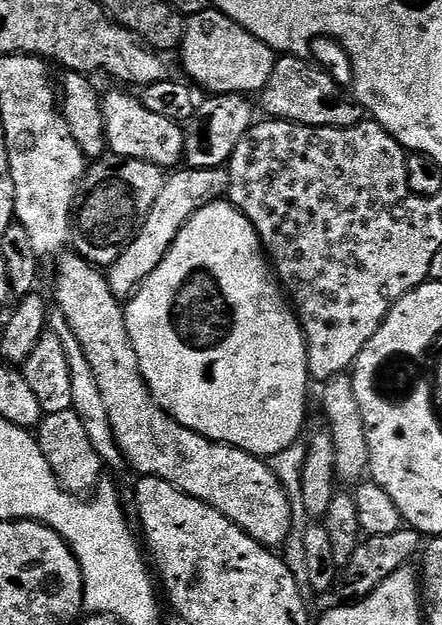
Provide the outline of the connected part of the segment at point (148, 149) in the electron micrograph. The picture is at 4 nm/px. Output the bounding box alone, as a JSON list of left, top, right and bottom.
[101,91,184,169]

